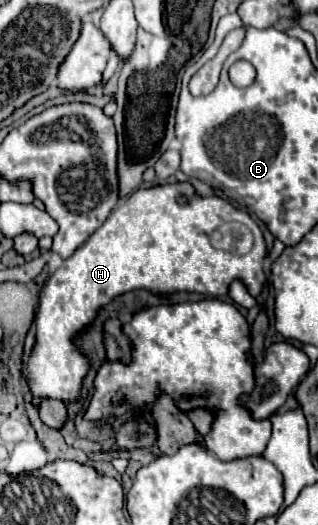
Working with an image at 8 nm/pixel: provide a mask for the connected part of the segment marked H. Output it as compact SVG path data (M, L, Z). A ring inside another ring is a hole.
M188 182L164 184L146 190L136 190L124 202L116 206L116 210L106 218L106 222L70 256L64 264L48 278L42 296L40 308L36 316L36 334L34 346L26 362L26 382L30 386L32 404L40 408L40 402L46 398L54 398L60 402L78 402L82 398L82 382L90 372L90 356L76 348L76 338L88 330L104 304L110 304L116 296L126 294L130 290L144 288L152 294L174 294L174 292L200 292L206 296L224 296L228 292L230 282L242 280L250 294L258 298L266 284L264 274L264 258L266 258L266 242L258 224L242 210L236 210L230 202L222 198L200 198L196 190ZM224 222L240 222L250 228L254 234L254 246L244 256L234 256L224 250L214 250L210 244L210 232Z

